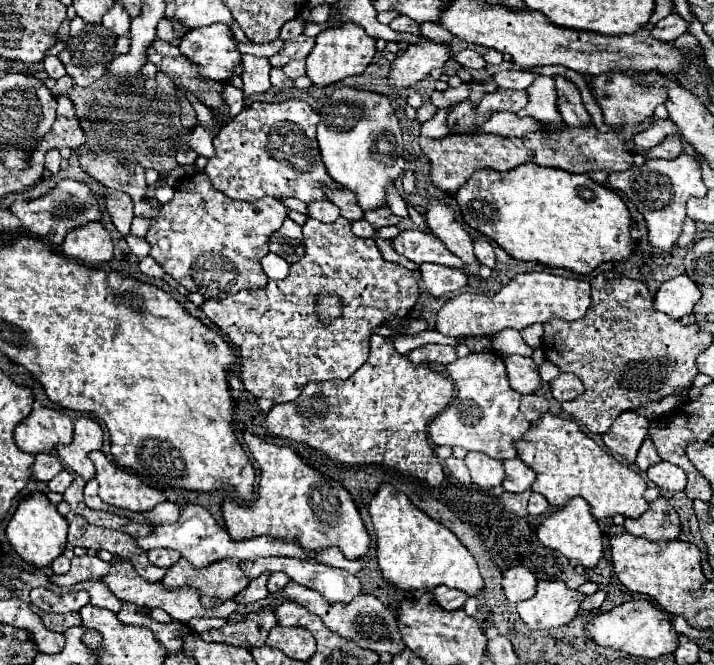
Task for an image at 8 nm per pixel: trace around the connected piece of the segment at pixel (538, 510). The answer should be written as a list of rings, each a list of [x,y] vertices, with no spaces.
[[[531,493],[531,499],[529,499],[529,515],[541,515],[543,511],[547,511],[549,503],[547,499],[543,499],[539,493]]]

